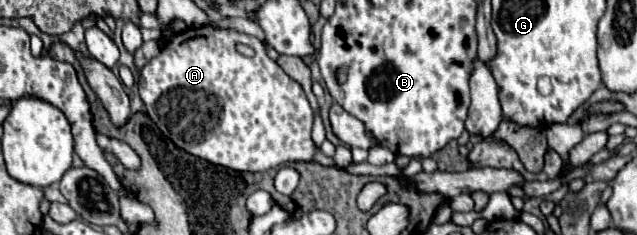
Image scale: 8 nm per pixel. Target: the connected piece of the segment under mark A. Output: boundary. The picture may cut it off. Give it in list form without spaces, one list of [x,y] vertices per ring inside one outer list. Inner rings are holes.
[[[204,25],[176,33],[162,47],[160,55],[140,71],[138,87],[146,105],[146,113],[150,119],[154,119],[154,123],[158,123],[158,129],[184,151],[190,151],[192,155],[198,155],[214,165],[224,165],[234,171],[268,171],[282,163],[312,161],[314,153],[318,151],[312,141],[314,111],[302,85],[288,77],[284,69],[266,55],[260,39],[236,29]],[[236,43],[250,45],[254,49],[254,57],[240,55],[234,47]]]

